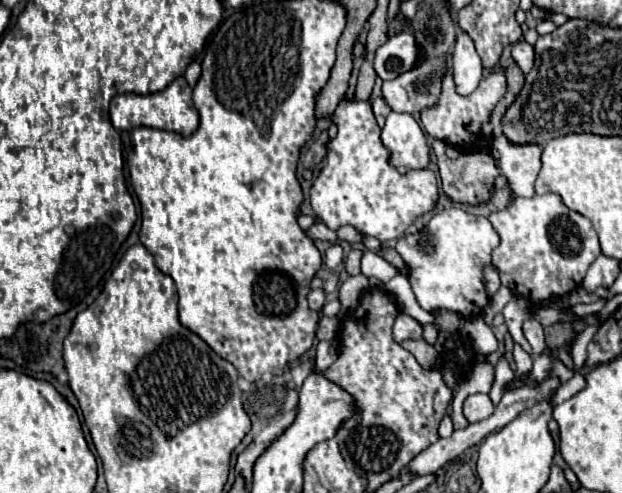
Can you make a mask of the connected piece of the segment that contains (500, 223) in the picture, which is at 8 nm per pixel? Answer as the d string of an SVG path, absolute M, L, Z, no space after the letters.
M556 193L518 197L508 207L490 213L488 221L500 235L500 245L492 251L492 265L500 273L502 285L526 297L532 307L550 297L570 293L582 283L590 263L602 253L592 223L568 209Z

